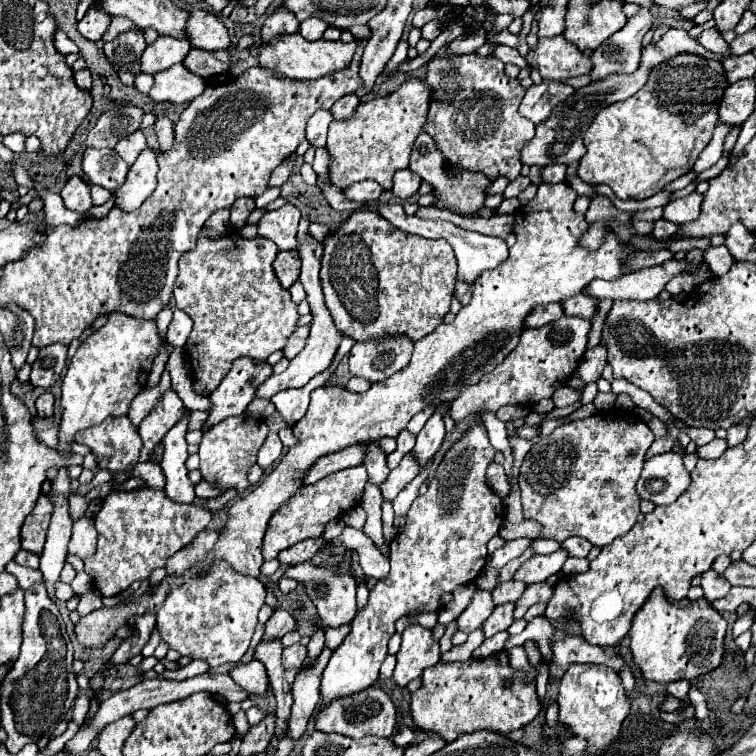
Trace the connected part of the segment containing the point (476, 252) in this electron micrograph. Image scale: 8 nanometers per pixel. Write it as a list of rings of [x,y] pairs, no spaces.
[[[380,200],[369,202],[369,206],[376,205],[378,212],[391,221],[395,227],[403,229],[405,233],[415,233],[415,235],[421,235],[421,237],[427,237],[427,239],[445,239],[453,251],[455,251],[455,257],[457,257],[457,263],[459,263],[459,279],[467,281],[467,283],[473,283],[475,277],[481,273],[481,271],[487,271],[487,269],[497,269],[505,259],[507,259],[507,253],[509,253],[509,247],[503,239],[499,237],[487,237],[487,235],[481,235],[481,233],[475,233],[475,231],[467,231],[467,229],[461,229],[449,221],[423,221],[419,217],[409,217],[405,215],[403,211],[403,205],[401,203],[387,203],[384,204]]]

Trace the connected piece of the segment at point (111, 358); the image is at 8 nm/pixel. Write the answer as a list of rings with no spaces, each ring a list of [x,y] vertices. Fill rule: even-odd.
[[[109,313],[107,323],[89,335],[71,357],[63,377],[61,423],[59,423],[59,451],[71,453],[69,443],[73,435],[87,425],[97,425],[107,417],[127,415],[131,401],[145,389],[153,361],[163,345],[157,321],[127,317],[125,313]]]

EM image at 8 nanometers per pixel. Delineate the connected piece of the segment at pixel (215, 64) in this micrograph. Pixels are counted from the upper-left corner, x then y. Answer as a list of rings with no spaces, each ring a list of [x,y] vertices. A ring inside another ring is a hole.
[[[191,49],[183,65],[201,77],[215,77],[219,73],[225,73],[231,65],[231,55],[227,51],[203,51],[203,49]]]

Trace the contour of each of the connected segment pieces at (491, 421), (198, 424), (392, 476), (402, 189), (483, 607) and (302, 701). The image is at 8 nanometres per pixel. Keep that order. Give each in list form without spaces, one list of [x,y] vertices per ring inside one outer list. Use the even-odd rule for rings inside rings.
[[[485,411],[480,415],[488,432],[490,443],[498,451],[504,454],[503,467],[505,469],[506,476],[511,476],[511,469],[513,467],[514,457],[512,450],[507,440],[506,424],[497,419],[495,413]]]
[[[193,411],[191,419],[189,419],[189,429],[191,431],[201,431],[205,421],[207,421],[207,411]]]
[[[407,453],[401,463],[389,473],[387,481],[379,487],[383,493],[383,499],[393,501],[397,497],[397,493],[419,473],[419,463],[411,457],[411,453]]]
[[[403,169],[403,171],[397,171],[395,177],[393,177],[393,195],[399,197],[399,199],[409,199],[417,193],[421,185],[421,177],[411,173],[409,169]]]
[[[477,587],[475,593],[473,593],[473,599],[469,603],[469,607],[457,619],[459,629],[465,631],[465,633],[471,633],[471,631],[479,629],[483,625],[483,621],[491,615],[493,609],[495,609],[495,603],[493,603],[491,591],[485,591],[485,589]]]
[[[325,647],[321,651],[321,655],[307,667],[299,669],[299,673],[295,675],[293,681],[293,705],[291,705],[291,717],[287,721],[287,735],[291,739],[299,739],[305,729],[307,723],[311,719],[311,715],[315,713],[317,705],[319,705],[319,685],[321,685],[321,673],[329,663],[331,657],[331,649]]]

